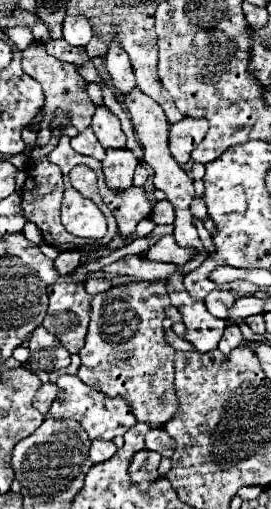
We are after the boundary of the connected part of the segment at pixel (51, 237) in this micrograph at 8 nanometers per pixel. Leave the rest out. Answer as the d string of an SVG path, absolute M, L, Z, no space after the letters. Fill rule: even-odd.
M44 158L42 162L28 162L26 170L28 170L28 176L26 176L26 182L24 182L24 186L22 186L24 218L26 218L28 222L34 222L34 224L40 228L40 232L42 232L42 236L44 236L44 242L55 247L57 247L58 243L59 245L71 245L76 248L89 245L89 241L94 242L94 240L68 234L61 223L60 210L65 186L60 168L56 168L56 164L52 164L48 158Z

